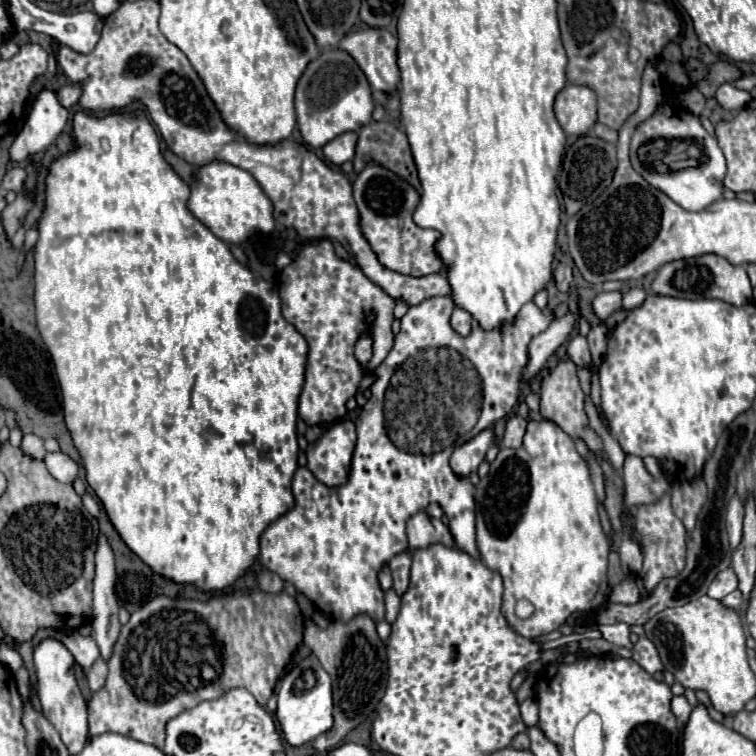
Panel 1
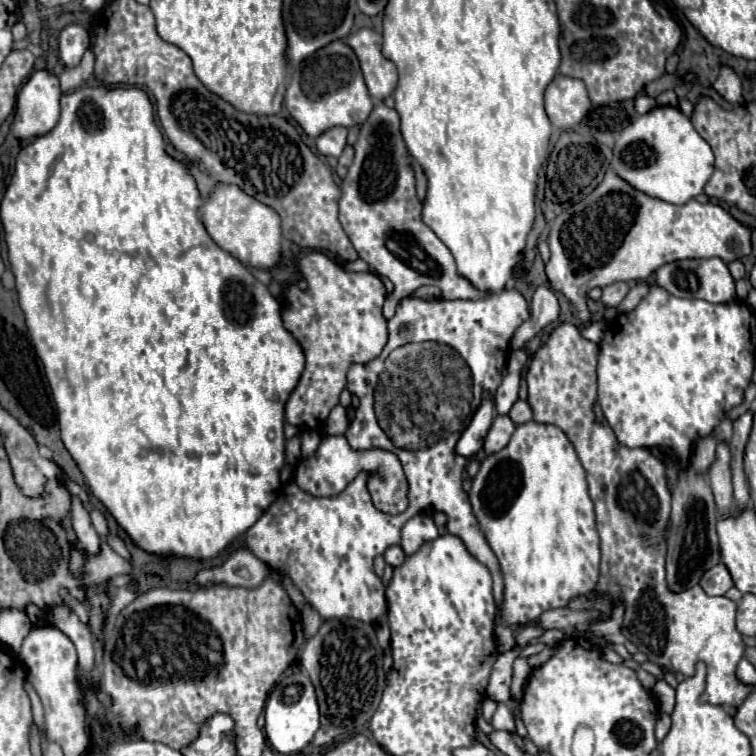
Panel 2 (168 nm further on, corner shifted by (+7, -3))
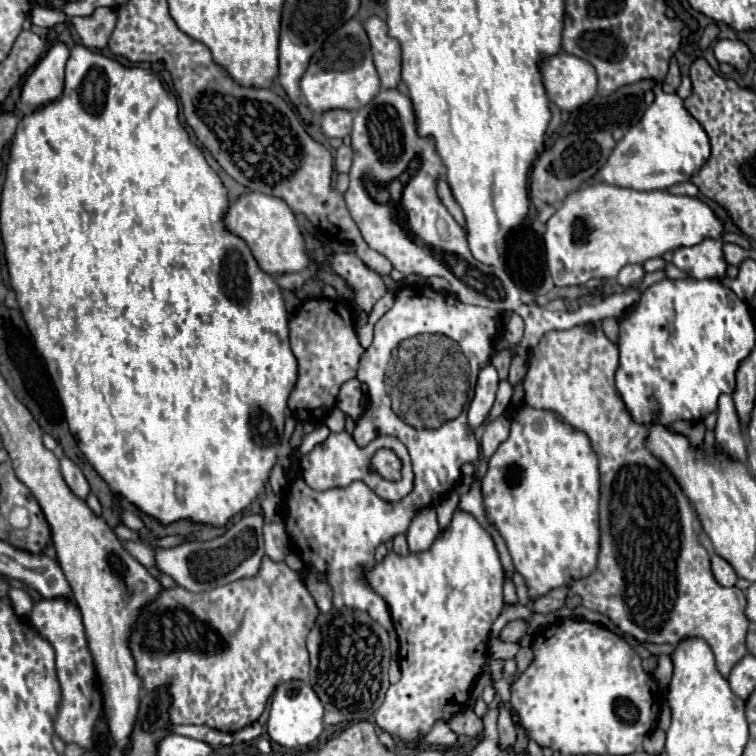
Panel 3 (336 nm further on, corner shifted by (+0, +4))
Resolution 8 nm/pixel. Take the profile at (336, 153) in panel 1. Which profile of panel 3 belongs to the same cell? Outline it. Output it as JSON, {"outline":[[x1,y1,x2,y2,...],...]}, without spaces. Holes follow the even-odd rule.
{"outline":[[331,110,321,116,321,130,327,138,345,138,351,132,353,114,347,110]]}

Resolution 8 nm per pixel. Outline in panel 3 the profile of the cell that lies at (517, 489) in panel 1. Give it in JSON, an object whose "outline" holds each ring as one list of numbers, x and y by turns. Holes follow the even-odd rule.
{"outline":[[521,406,511,418,511,434,509,438,497,448,497,452,489,458,489,468,487,468,487,474,485,478,481,480,481,488,483,488,483,506,485,506,485,512,487,512,487,518,491,524,495,524,497,532,503,536,507,548,509,548,509,554,511,554,511,560,513,560,513,566,515,570,523,576,525,580,525,586,527,586,527,592,529,592,529,598,531,600,537,600,541,596,545,596,547,592,555,590,555,588,561,588,561,586,567,586,571,580,579,580,583,576,589,576,595,568,597,568,597,556,599,556,599,470,597,470,597,456,591,448,591,442,587,438,585,432,579,432,579,430,573,430,567,422,563,422,563,418,557,414,557,412,551,412,551,410,537,410,537,408,531,408,531,406]]}

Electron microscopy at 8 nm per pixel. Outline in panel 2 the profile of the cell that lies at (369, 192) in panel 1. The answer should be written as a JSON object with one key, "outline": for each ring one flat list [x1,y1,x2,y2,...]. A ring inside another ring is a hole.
{"outline":[[378,103,372,115,360,125,358,139,354,143,354,161,348,175,342,181,340,199,340,223,358,251,378,275,388,277,394,283,392,295,384,303,384,317,394,315,396,303,410,297,422,285,440,287,444,299,486,299,490,291,476,291,468,279,456,275,456,263,448,247,438,235,420,219,422,203,416,197,416,179,412,169,412,157,400,135,400,117,396,109]]}

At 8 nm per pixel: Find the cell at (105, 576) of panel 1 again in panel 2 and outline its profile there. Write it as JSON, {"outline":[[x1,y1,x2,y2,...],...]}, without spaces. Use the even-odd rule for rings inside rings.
{"outline":[[72,495,72,527,74,527,74,533,76,533,78,541,80,541,80,545,86,549,86,553,88,555,98,553,100,537,92,527,88,509,80,501,80,497,76,497,76,495]]}

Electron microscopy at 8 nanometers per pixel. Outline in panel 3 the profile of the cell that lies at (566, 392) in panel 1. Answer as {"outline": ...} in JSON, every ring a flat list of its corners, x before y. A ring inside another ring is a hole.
{"outline":[[577,324,569,330,547,332,541,342,529,352,529,368,523,380,525,402,533,408,555,410,567,424,585,432,599,456,601,472,601,502,599,502,599,528,601,550,597,570,581,580,569,584,569,596,579,596,583,606,605,614,619,630,631,634,639,642,673,644,677,646,687,638,703,638,713,654,717,670,723,678,747,654,745,634,749,620,745,618,745,592,739,588,725,588,715,582,711,574,709,554,699,542,699,520,691,500,683,494,681,486,669,468,651,454,645,440,647,426,631,420,623,400,615,392,615,368,619,360,617,346,603,334,599,326]]}

